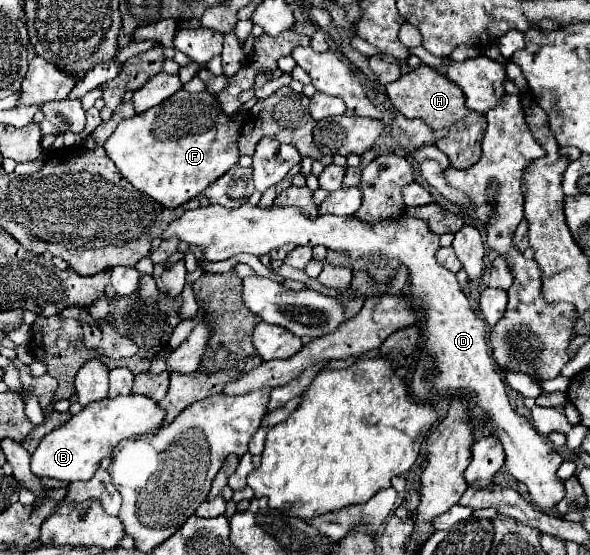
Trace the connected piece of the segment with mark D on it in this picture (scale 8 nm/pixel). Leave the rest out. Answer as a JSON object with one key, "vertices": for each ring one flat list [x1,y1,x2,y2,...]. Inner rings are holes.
{"vertices":[[209,204,209,206,199,206,195,210,185,212,179,220,173,220,167,230,163,232,165,238,177,234,179,240,201,248,205,260,217,262,217,260,227,260,229,256,235,256,239,252,247,252,247,254,255,254,255,256,263,256,269,254,271,250,283,246,283,244,295,244,295,246,317,246,323,244,331,250,341,250,347,252,353,258,359,256,367,256,367,254,383,254,385,258,397,258,401,264,405,264,409,268,409,286,411,286,411,298,417,306,423,308,423,316,425,316,425,344,423,348,417,348,417,364,415,364,415,372,413,372,413,380,411,380,411,394,417,400,423,402,437,402,435,398,441,396,473,396,477,398,477,404,489,414,489,424,493,426,493,434,501,440,503,448,505,448,505,466,507,472,523,482,527,486,527,490,531,492,531,502,533,506,541,508,541,510,551,510,555,508,561,498,565,496,565,486,563,480,559,480,557,476,557,468,561,466,563,458,553,450,551,442,545,436,539,436,537,430,531,426,531,422,523,416,519,416,511,404,509,398,505,394,505,384,497,372,495,360,489,354,489,346,487,346,487,324,471,310,467,296,461,292,459,282,455,278,453,272,445,270,437,260,435,260,435,252,439,250,439,236,433,234,429,230,429,226,419,220,419,218,411,218,405,212,379,220,375,224,367,224,363,220,359,220,357,216,333,216,333,214,319,214,315,218,309,218,307,214,303,214,297,206,269,206,269,208,261,208,261,206,253,206,253,204,241,204,237,208,225,208,219,204]]}

